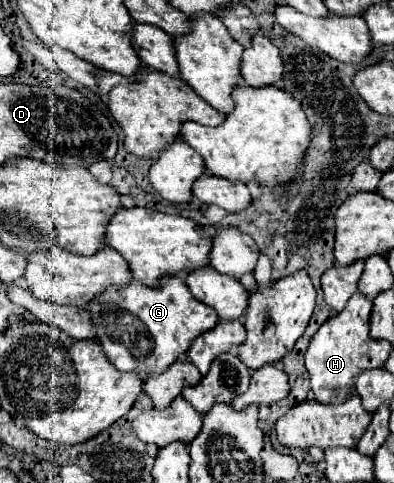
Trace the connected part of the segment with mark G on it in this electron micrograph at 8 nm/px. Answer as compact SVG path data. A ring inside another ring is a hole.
M178 275L160 277L158 287L130 283L130 285L122 285L122 289L106 289L106 293L100 293L98 297L94 297L94 301L90 301L88 311L94 331L98 333L98 343L106 353L108 361L120 371L136 371L138 375L162 373L176 359L184 359L190 341L218 323L218 313L208 305L204 305L202 301L198 301Z

